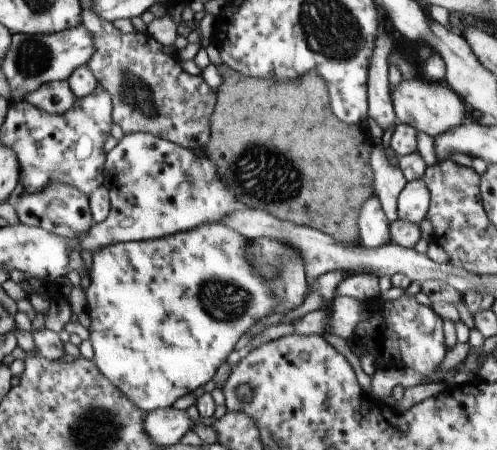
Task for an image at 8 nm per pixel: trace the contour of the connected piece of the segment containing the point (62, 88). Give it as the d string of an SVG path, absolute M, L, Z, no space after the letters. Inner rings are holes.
M66 80L50 82L27 94L21 101L36 107L46 114L62 114L70 111L77 101Z

